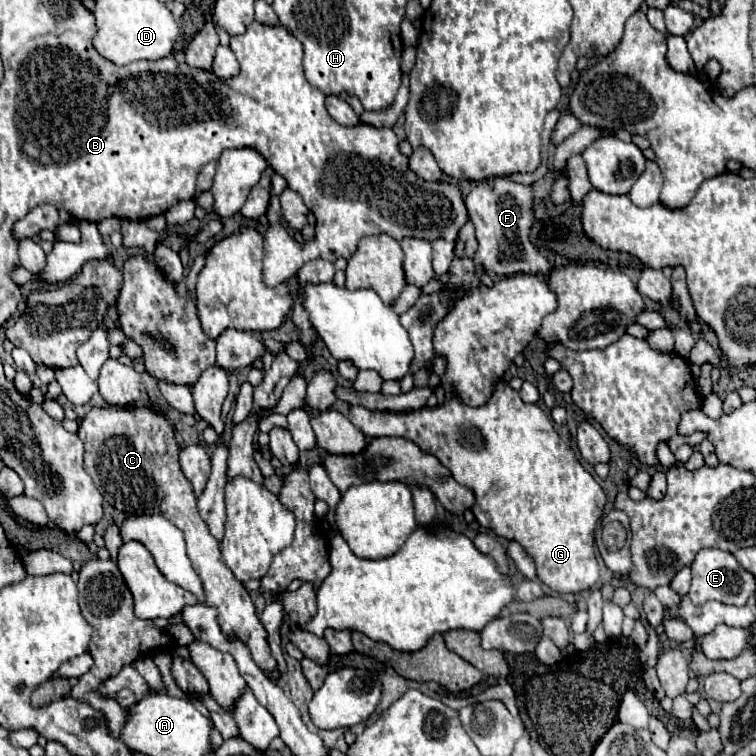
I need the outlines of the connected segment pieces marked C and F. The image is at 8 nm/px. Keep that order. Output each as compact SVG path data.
M140 403L140 405L110 405L110 407L92 407L86 417L80 423L78 429L78 437L84 441L84 469L88 471L88 475L94 479L96 489L100 491L100 495L120 513L124 515L164 515L168 517L178 529L184 531L186 537L186 547L188 547L188 557L194 563L196 573L200 575L202 583L204 583L204 593L206 593L206 601L208 605L218 607L218 623L222 627L222 631L226 633L236 633L252 651L252 657L256 659L256 663L270 671L274 677L278 677L276 671L276 661L270 655L268 643L266 643L266 631L256 615L254 603L250 601L248 591L244 589L244 585L240 581L236 581L236 577L232 577L232 571L222 563L220 557L220 541L216 537L210 535L206 521L198 515L198 507L196 507L196 497L192 491L192 483L184 477L178 455L180 455L180 447L176 443L176 431L174 425L170 423L170 419L166 417L166 413L160 407L154 407L150 403Z
M494 177L478 183L466 197L466 209L470 221L476 227L478 251L476 265L486 271L496 273L498 277L508 277L516 273L544 273L550 277L550 263L538 253L538 249L530 243L530 225L534 223L534 193L532 185L514 183L508 177Z

